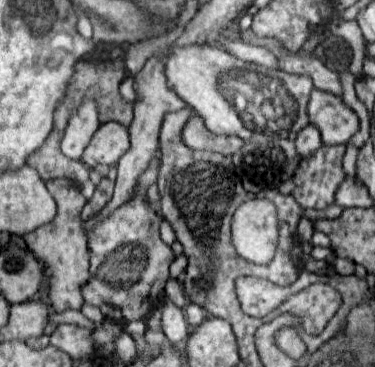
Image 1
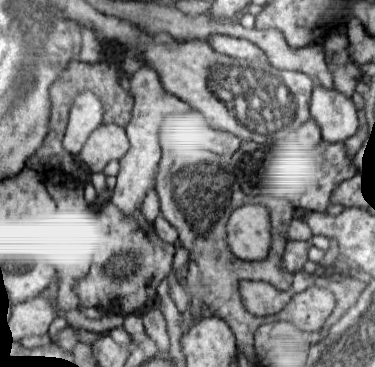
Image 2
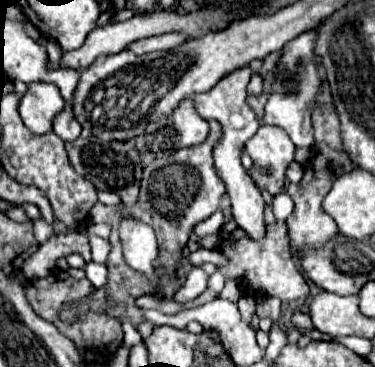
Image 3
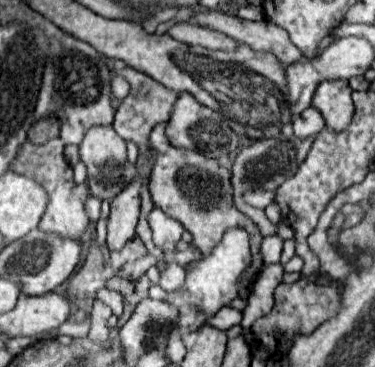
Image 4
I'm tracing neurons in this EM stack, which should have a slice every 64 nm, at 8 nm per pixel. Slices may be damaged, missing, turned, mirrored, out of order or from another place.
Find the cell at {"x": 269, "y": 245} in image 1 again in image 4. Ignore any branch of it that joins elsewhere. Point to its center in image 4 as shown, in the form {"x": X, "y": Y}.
{"x": 214, "y": 278}

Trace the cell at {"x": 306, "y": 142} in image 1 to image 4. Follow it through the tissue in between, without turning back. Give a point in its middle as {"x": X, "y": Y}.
{"x": 308, "y": 125}

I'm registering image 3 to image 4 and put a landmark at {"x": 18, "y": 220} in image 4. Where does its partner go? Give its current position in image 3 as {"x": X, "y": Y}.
{"x": 356, "y": 220}

